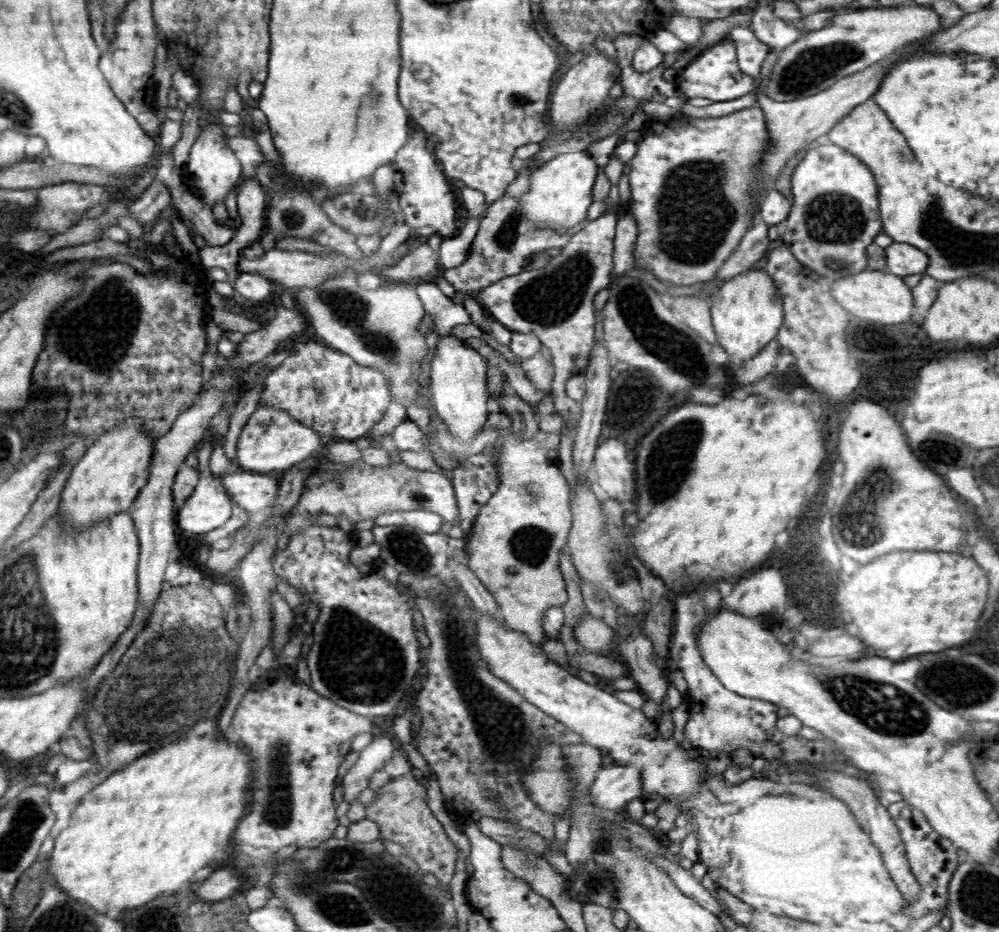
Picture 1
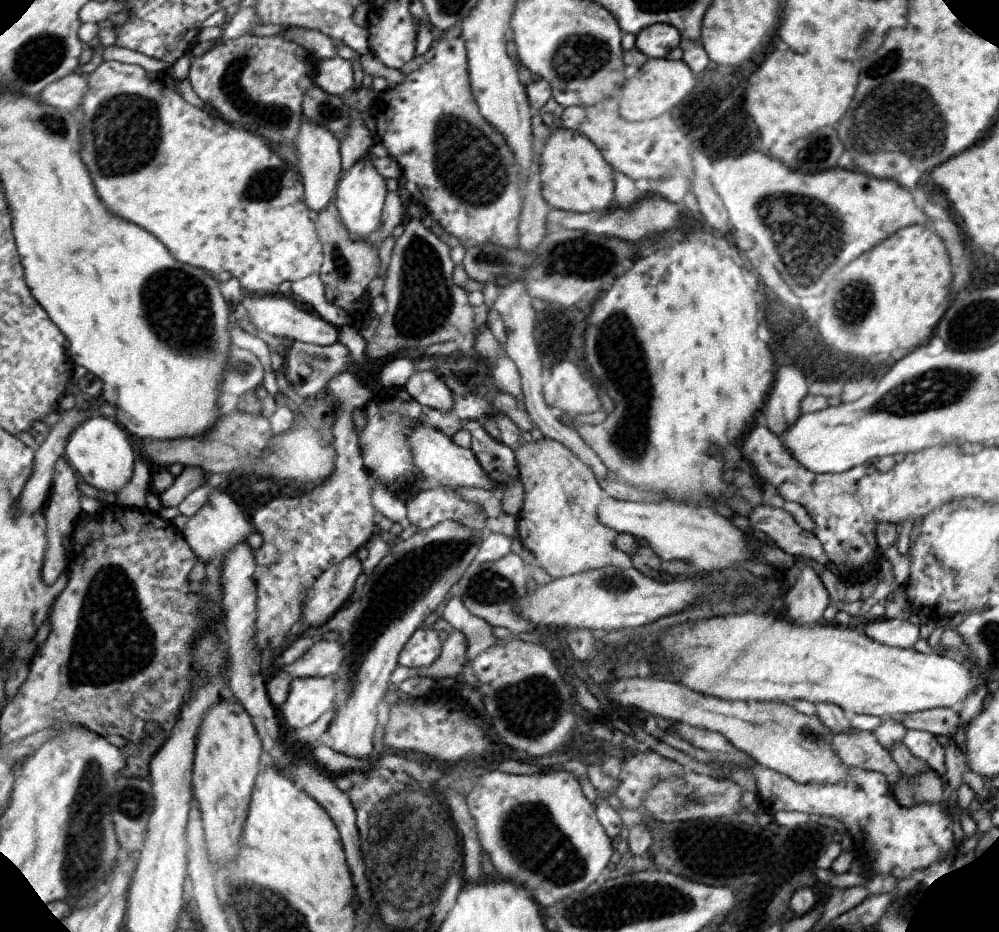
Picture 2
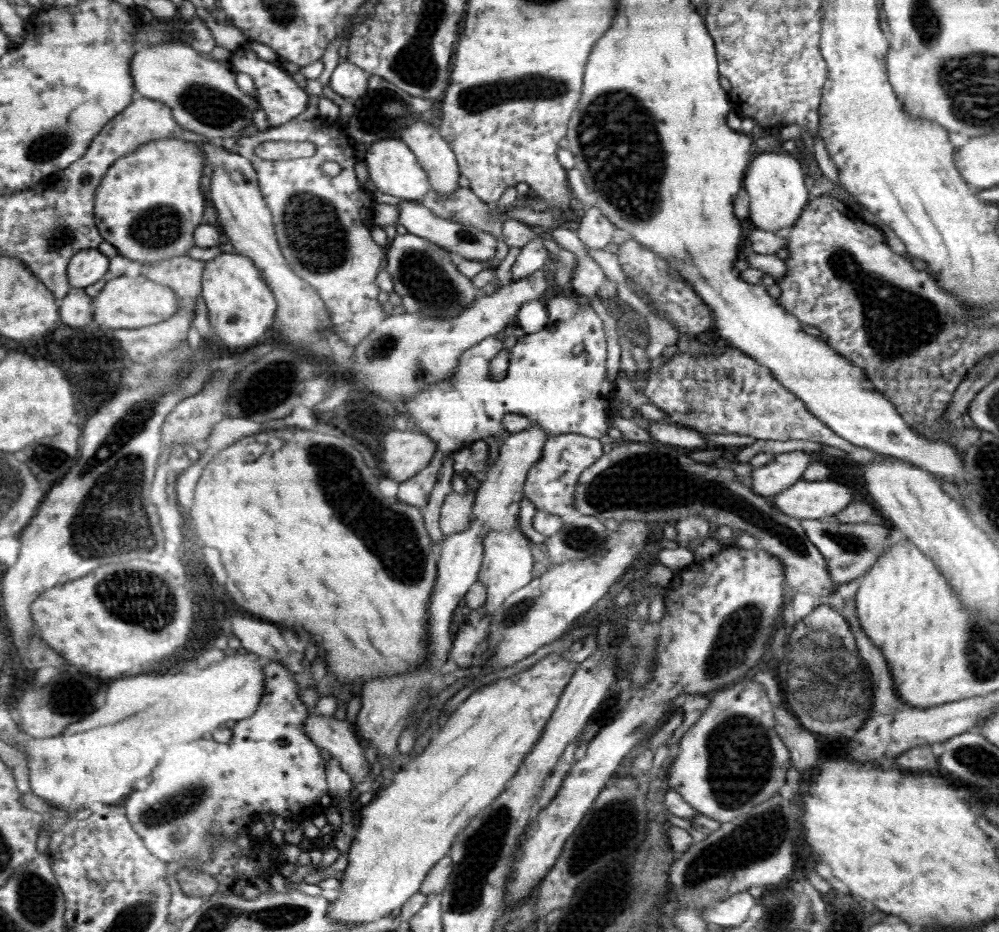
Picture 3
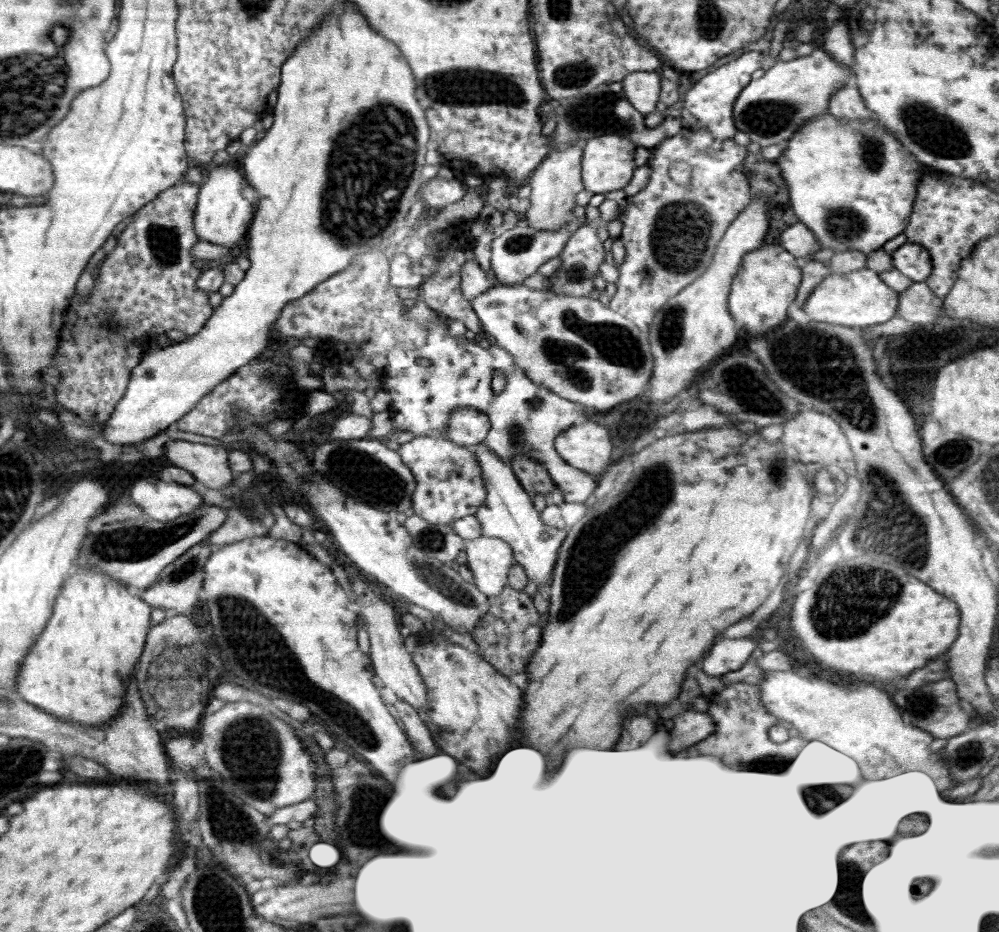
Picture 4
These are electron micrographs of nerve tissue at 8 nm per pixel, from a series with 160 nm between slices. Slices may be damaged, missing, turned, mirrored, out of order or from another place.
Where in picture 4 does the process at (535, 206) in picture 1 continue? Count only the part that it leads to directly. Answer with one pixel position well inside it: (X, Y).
(607, 162)

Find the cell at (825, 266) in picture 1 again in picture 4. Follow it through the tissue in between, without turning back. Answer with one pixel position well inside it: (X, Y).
(854, 186)

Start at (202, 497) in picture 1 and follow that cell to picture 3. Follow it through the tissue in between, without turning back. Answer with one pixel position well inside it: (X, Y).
(805, 500)

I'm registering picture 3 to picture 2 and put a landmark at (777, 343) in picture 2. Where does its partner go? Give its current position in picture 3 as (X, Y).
(214, 573)

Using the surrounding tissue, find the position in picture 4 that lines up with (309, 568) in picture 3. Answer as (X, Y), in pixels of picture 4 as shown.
(689, 568)

